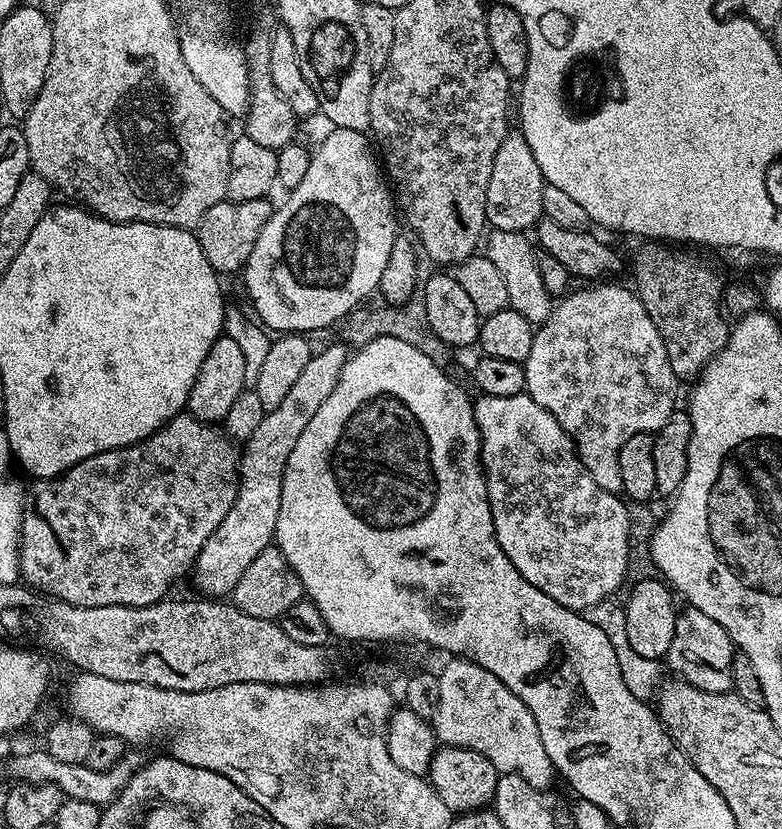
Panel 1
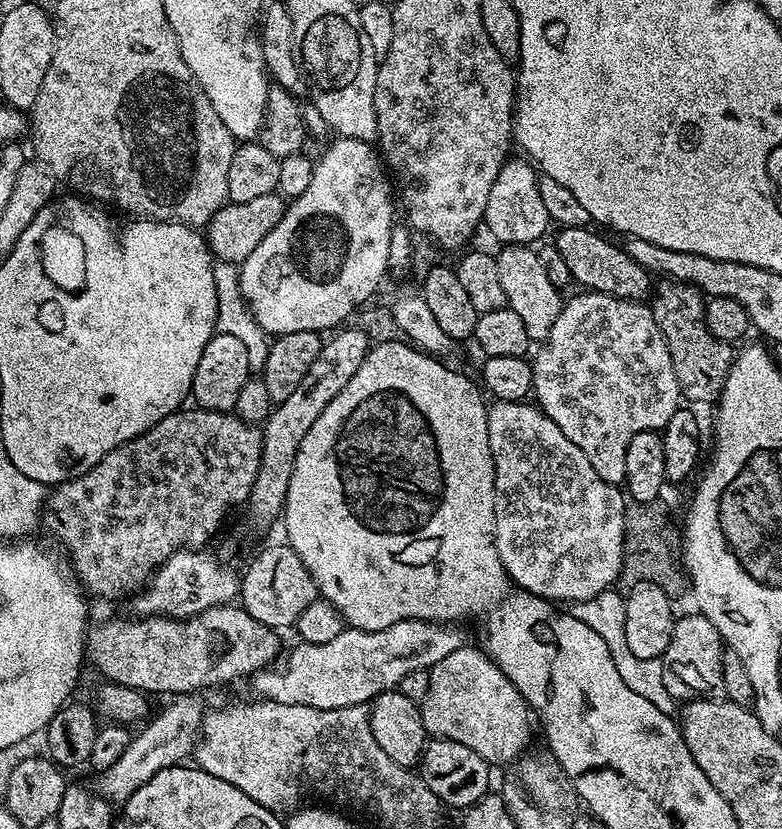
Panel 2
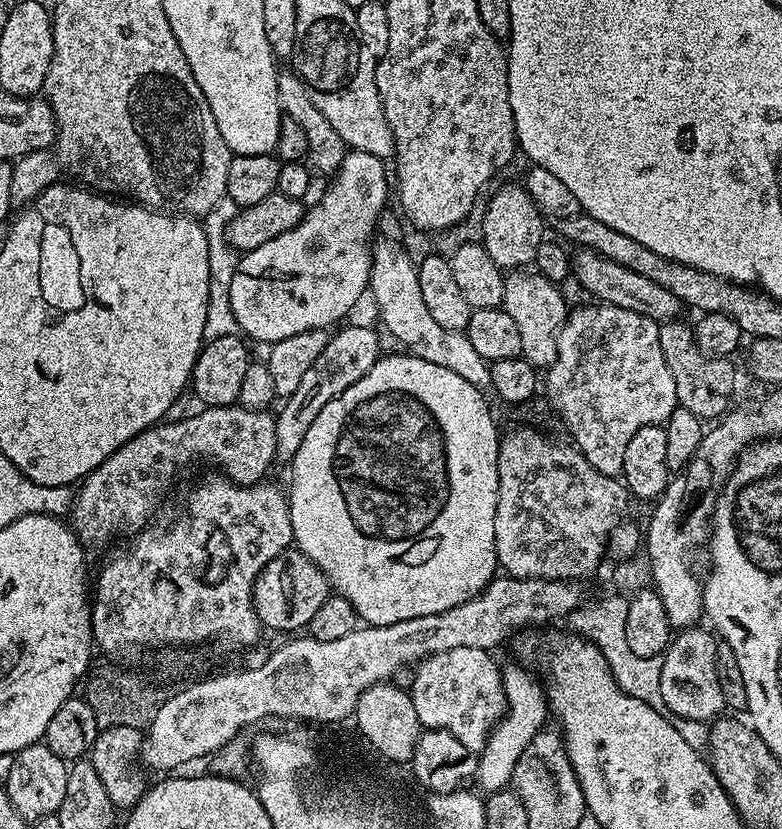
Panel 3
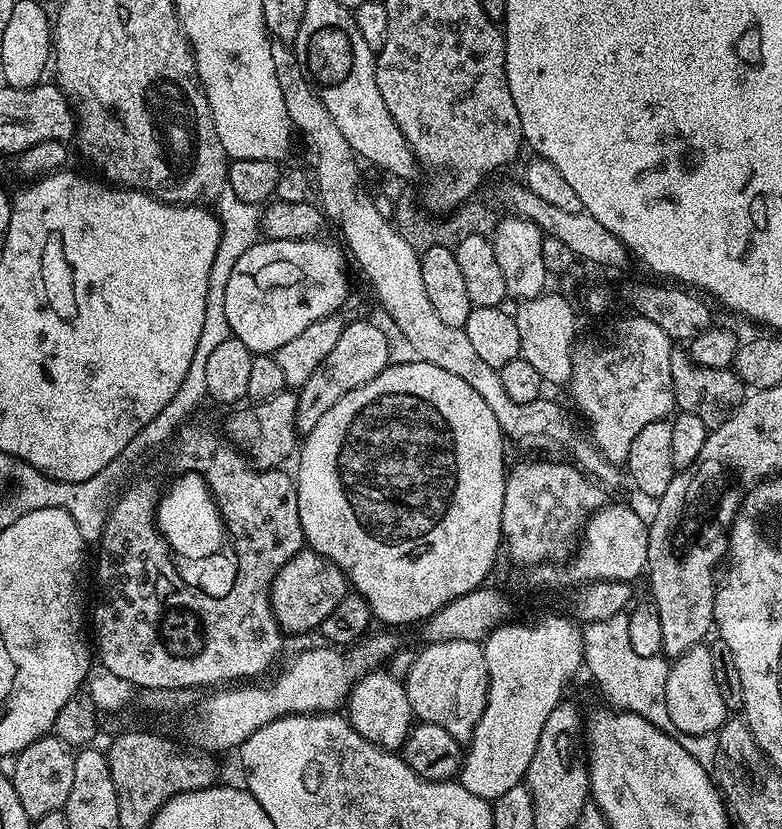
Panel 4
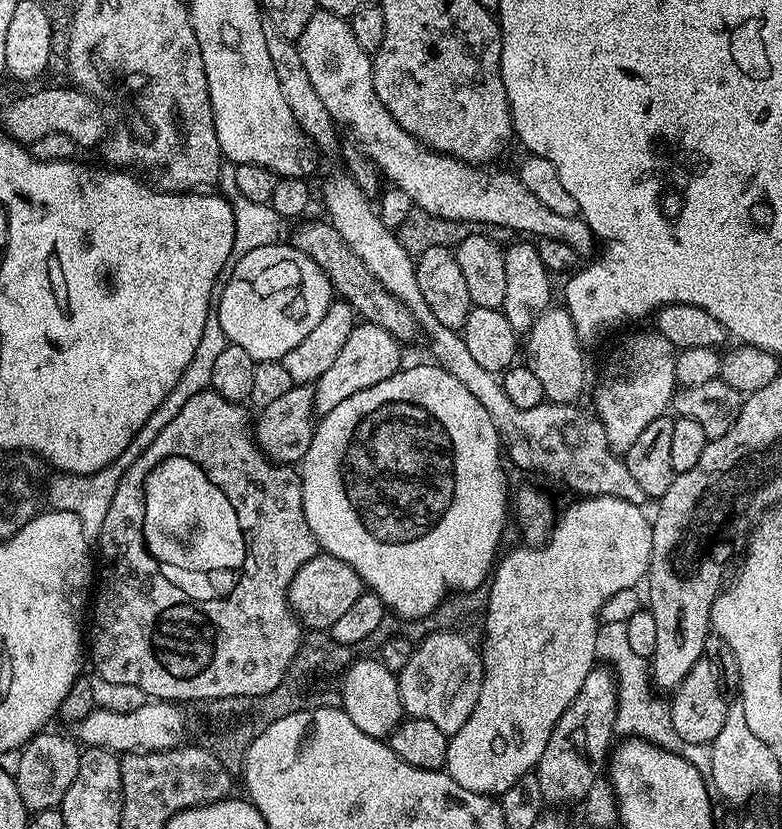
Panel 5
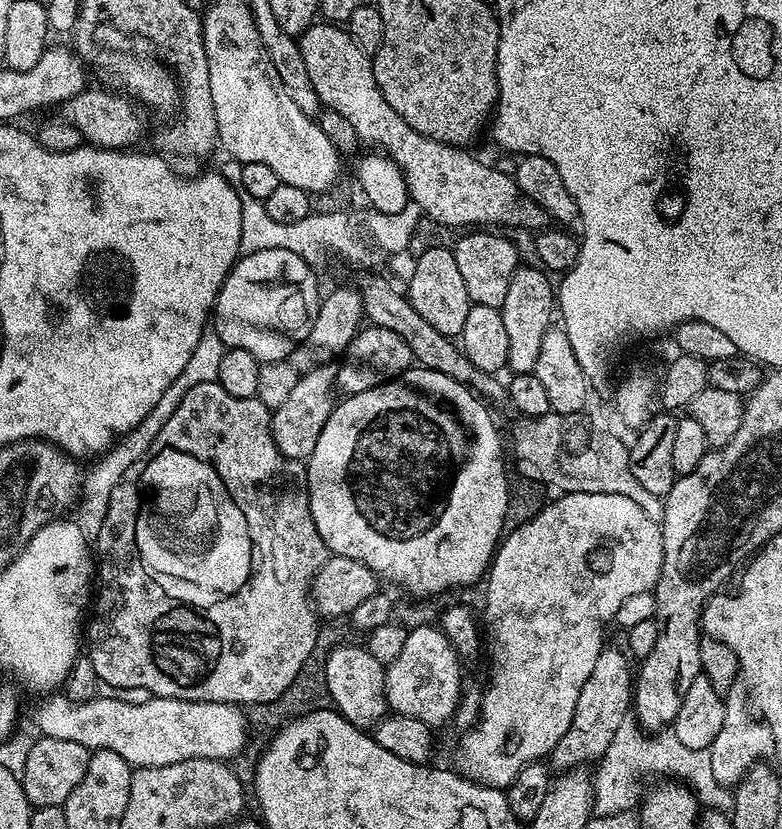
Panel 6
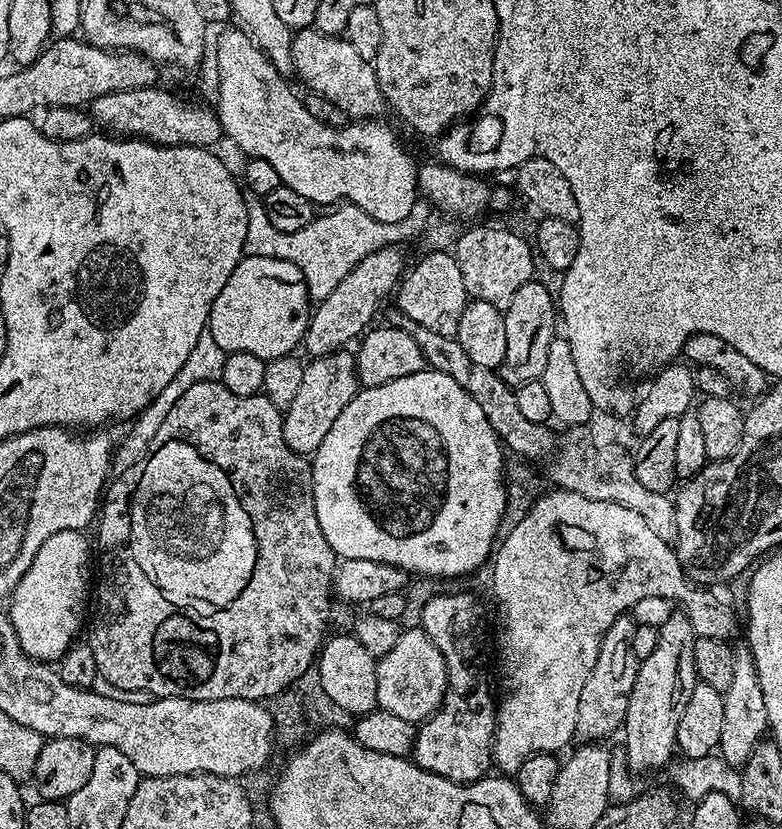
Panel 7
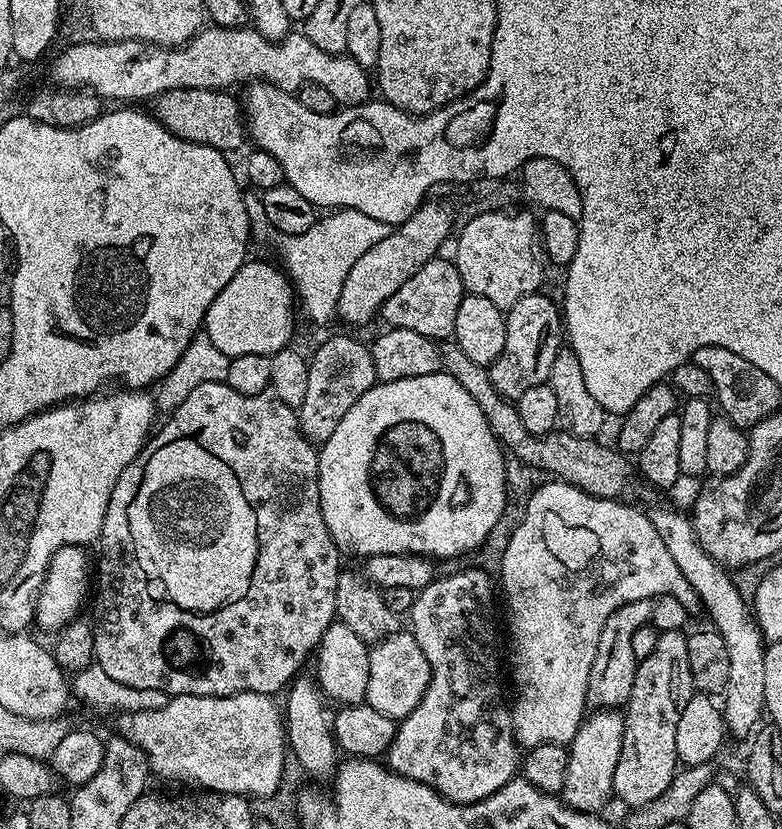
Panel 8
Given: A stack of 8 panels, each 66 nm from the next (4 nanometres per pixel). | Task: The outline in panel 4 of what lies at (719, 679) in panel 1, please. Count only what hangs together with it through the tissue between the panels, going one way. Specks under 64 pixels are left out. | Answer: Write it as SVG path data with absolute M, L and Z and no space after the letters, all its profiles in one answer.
M707 643L696 644L686 650L686 654L671 661L665 684L665 698L670 721L677 733L685 737L719 733L725 720L729 719L730 711L719 693L711 650Z

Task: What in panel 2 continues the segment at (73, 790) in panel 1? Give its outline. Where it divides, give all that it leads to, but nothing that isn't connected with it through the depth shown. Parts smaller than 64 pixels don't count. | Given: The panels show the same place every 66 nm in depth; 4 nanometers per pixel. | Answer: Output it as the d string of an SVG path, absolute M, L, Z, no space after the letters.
M196 694L177 695L173 699L176 700L173 704L166 705L156 717L153 715L143 725L145 728L137 736L135 733L129 739L126 750L122 750L122 758L118 758L118 762L114 762L109 768L103 769L97 775L100 777L96 781L91 781L92 791L113 806L123 806L130 798L130 794L134 794L138 786L146 786L146 782L150 782L150 778L154 778L158 770L183 765L187 761L184 759L187 756L189 759L195 753L202 735L206 708L200 705L200 699L201 697Z

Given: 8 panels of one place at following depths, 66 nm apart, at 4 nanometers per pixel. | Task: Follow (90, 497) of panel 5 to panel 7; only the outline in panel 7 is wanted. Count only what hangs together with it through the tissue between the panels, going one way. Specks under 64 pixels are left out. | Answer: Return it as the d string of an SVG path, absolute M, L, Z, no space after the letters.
M205 330L198 338L198 342L194 342L194 350L190 350L186 363L182 365L182 370L178 370L178 374L174 374L173 380L166 385L166 390L162 390L162 394L158 394L158 398L154 398L154 402L150 402L150 406L143 408L140 415L131 421L132 429L125 434L124 441L121 444L119 441L115 447L112 458L113 473L119 474L126 471L130 466L134 466L134 462L138 462L138 458L142 458L142 454L146 454L150 442L154 442L154 434L158 434L162 422L166 419L166 414L170 414L170 410L178 402L178 398L182 398L182 394L186 394L186 390L190 390L190 386L198 386L198 382L207 380L219 380L225 355L222 346L218 346L218 342L214 342L214 334Z

